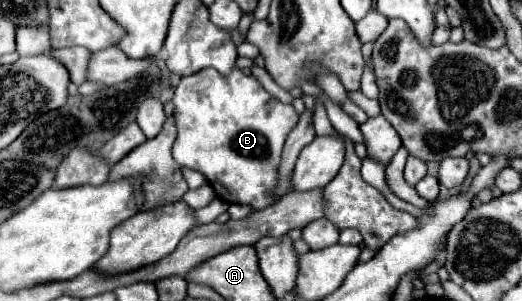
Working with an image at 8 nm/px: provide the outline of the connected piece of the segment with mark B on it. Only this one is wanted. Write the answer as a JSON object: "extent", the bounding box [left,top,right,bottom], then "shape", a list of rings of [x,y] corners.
{"extent":[173,68,299,210],"shape":[[[235,68],[229,76],[219,74],[217,70],[199,70],[199,74],[191,74],[181,78],[173,96],[175,104],[175,126],[177,140],[173,144],[173,156],[181,166],[201,172],[209,186],[215,190],[217,198],[229,204],[251,204],[255,210],[267,208],[273,204],[269,192],[277,184],[277,166],[281,158],[281,150],[287,134],[295,128],[299,114],[293,106],[279,102],[273,98],[255,76],[245,76],[239,68]]]}

